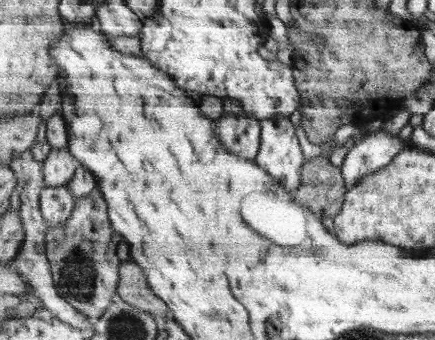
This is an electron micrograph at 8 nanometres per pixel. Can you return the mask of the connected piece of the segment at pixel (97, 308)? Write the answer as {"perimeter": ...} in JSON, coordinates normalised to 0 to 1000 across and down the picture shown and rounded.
{"perimeter":[[[228,553],[175,588],[168,632],[149,665],[110,668],[106,744],[126,841],[149,882],[209,941],[232,935],[262,891],[278,794],[269,724],[280,706],[283,694],[257,662],[246,585]]]}

